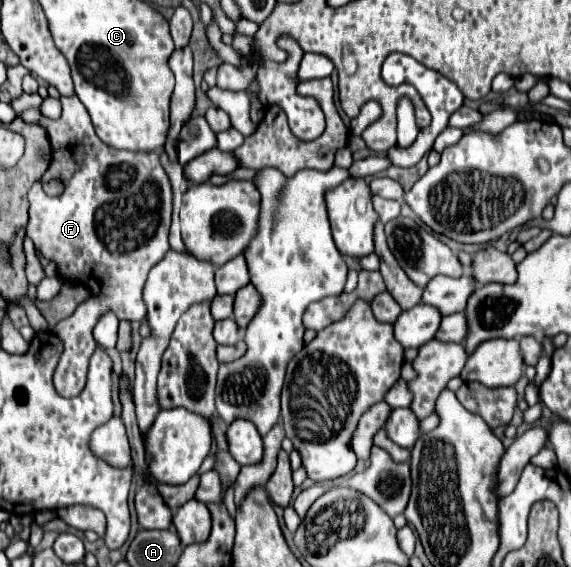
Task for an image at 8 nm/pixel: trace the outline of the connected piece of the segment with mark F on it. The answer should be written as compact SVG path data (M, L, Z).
M61 96L63 114L57 120L43 118L37 108L31 108L21 114L25 122L41 124L47 130L53 156L43 180L61 178L65 182L65 190L61 196L47 196L41 190L41 180L37 180L27 198L29 198L29 222L25 226L25 234L33 240L35 250L39 256L57 264L57 272L63 282L83 284L89 290L89 298L83 300L73 316L61 320L51 332L61 338L63 354L55 370L55 390L63 398L77 396L87 380L89 358L95 351L97 343L93 338L93 328L105 312L113 312L123 320L145 320L145 304L143 304L143 286L147 280L149 270L157 264L165 252L169 250L169 226L171 226L171 210L173 210L173 190L171 182L159 162L157 152L131 152L131 150L117 150L101 142L93 130L89 112L77 100L77 96L65 98Z

